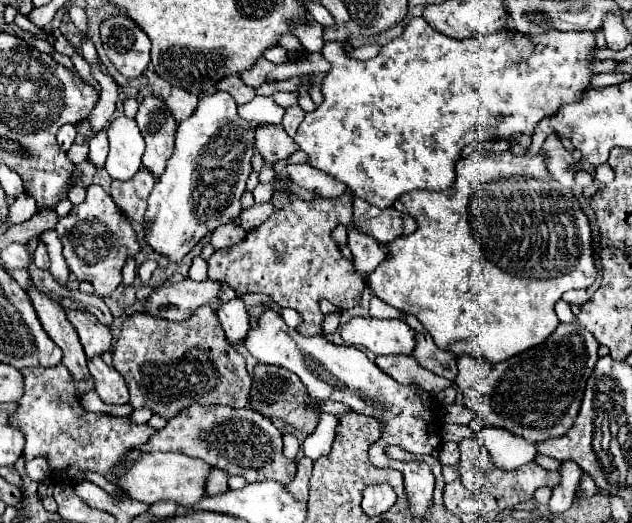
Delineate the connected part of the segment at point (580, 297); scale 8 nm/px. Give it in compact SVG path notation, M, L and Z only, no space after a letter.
M569 290L563 294L563 300L569 304L585 304L589 300L587 290Z

